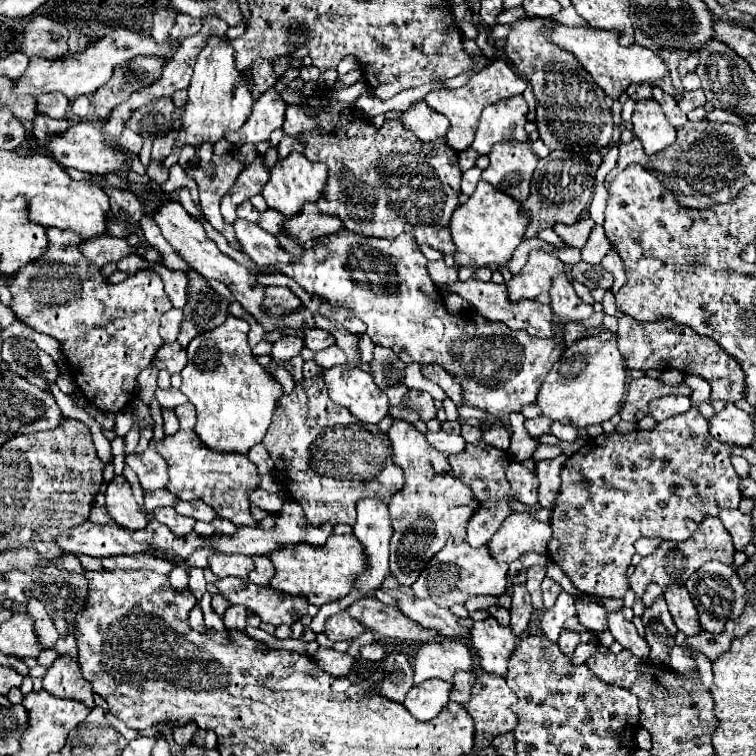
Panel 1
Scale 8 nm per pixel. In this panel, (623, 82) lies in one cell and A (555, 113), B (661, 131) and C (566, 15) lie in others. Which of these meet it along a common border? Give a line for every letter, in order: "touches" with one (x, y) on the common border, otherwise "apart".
A: touches (573, 55)
B: apart
C: touches (570, 26)

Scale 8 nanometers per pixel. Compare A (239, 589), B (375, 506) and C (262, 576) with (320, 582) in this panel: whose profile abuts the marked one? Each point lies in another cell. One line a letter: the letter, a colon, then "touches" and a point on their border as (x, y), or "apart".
A: touches (289, 594)
B: touches (363, 553)
C: touches (272, 566)

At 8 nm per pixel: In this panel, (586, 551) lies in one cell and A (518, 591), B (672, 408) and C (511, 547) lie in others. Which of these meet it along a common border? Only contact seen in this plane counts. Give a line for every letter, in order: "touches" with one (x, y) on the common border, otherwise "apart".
A: apart
B: touches (675, 416)
C: touches (549, 538)

